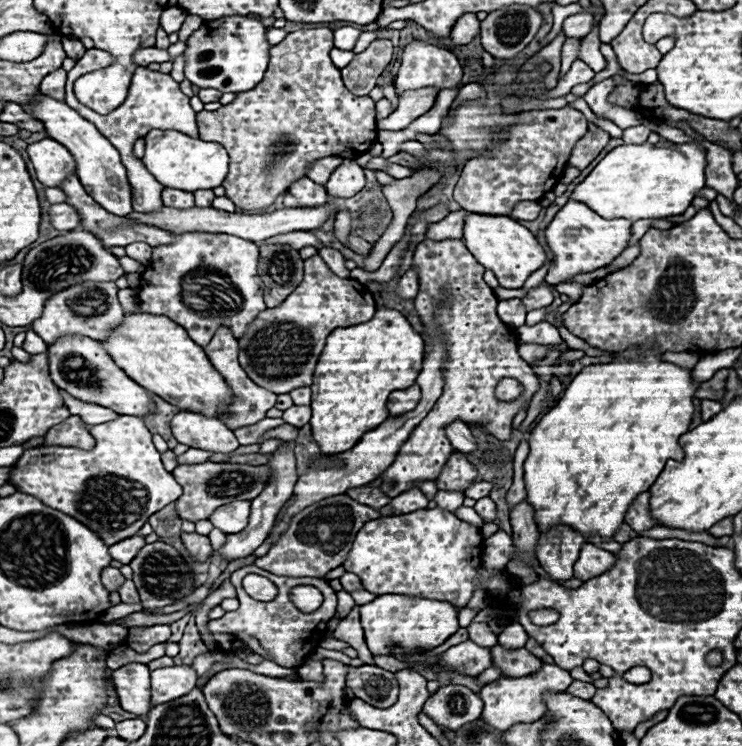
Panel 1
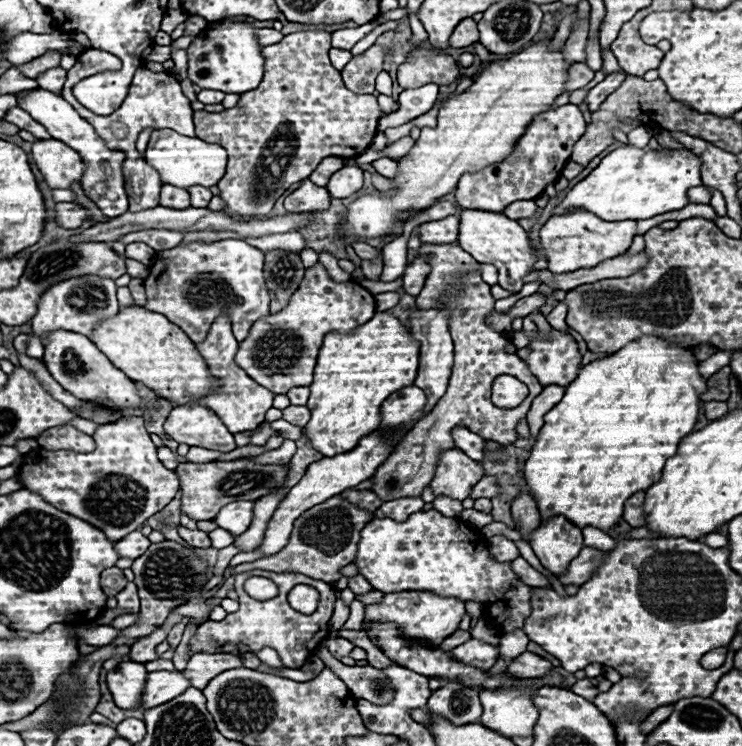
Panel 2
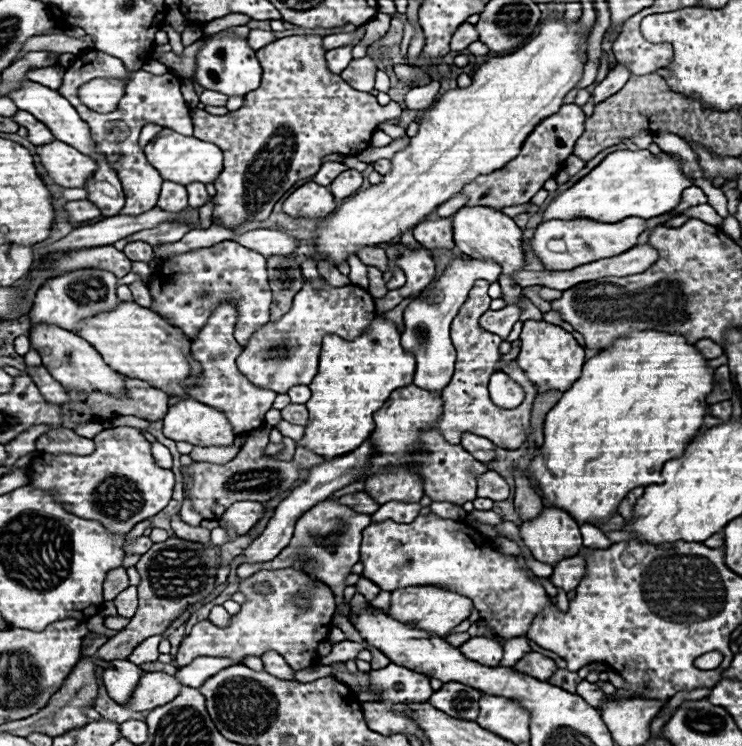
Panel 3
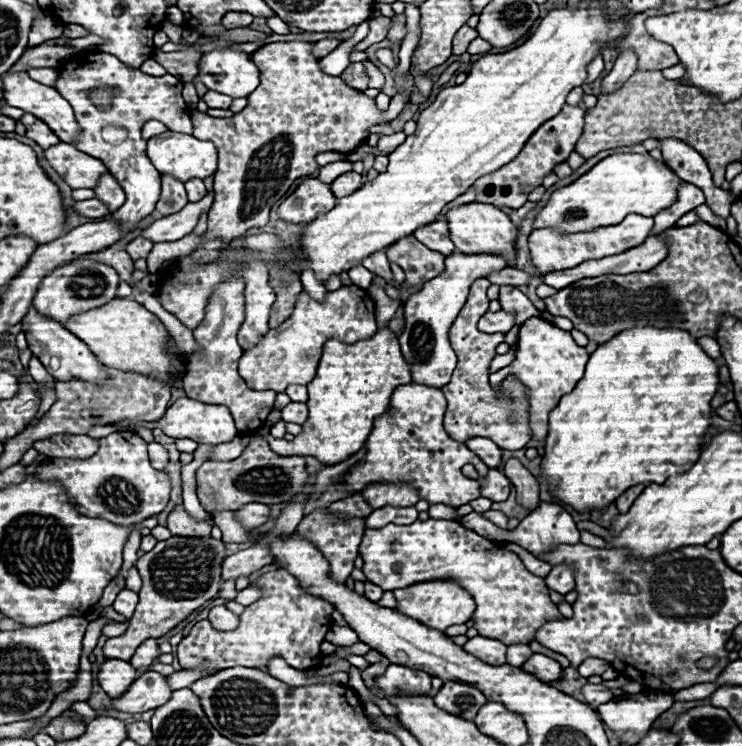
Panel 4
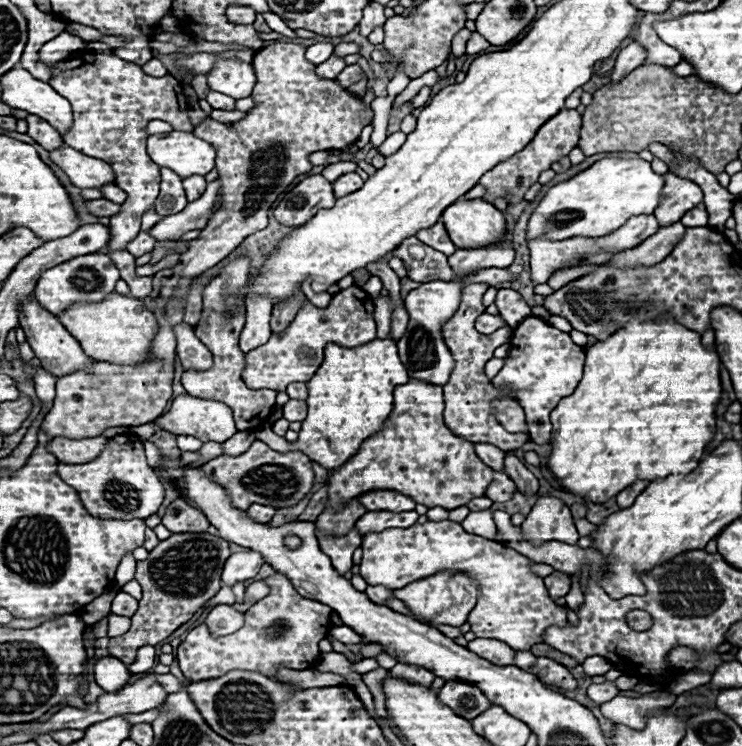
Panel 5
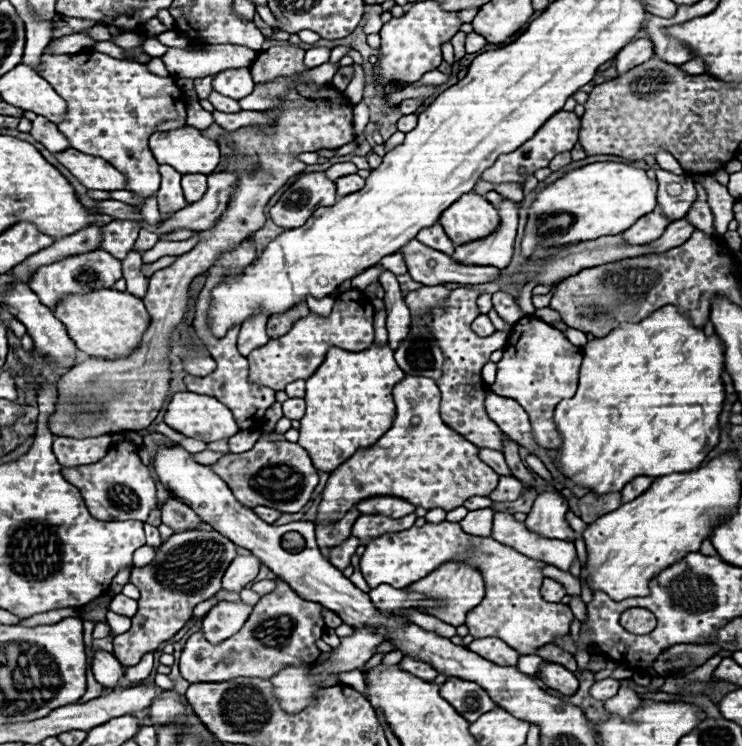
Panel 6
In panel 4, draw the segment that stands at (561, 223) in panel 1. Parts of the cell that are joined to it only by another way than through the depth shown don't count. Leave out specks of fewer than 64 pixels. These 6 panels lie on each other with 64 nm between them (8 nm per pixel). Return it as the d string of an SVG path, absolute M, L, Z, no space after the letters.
M628 214L620 224L600 226L594 230L586 230L586 232L560 232L558 228L552 228L552 226L540 228L540 230L534 230L528 238L532 262L540 274L574 268L586 260L598 260L598 258L614 256L614 254L620 254L620 252L626 252L626 250L638 246L648 236L652 226L654 226L652 218L646 218L640 214Z

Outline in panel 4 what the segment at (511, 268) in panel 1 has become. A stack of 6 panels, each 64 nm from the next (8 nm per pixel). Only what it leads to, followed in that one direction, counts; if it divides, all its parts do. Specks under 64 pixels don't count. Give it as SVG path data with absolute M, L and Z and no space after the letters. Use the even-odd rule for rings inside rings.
M480 202L462 204L462 206L452 208L446 214L446 220L448 220L448 226L450 226L450 238L452 238L458 252L462 252L462 254L494 254L494 256L502 256L506 260L506 268L512 268L516 264L518 228L496 206L482 206ZM502 284L498 300L500 300L502 310L514 313L516 325L521 325L528 318L532 318L532 316L540 316L540 310L528 300L528 296L522 294L514 286Z

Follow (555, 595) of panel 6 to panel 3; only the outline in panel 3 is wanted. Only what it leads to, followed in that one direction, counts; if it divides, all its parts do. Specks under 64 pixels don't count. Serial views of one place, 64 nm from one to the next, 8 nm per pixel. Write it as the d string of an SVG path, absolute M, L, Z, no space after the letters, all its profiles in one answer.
M578 554L574 558L562 560L554 568L554 574L550 576L550 580L552 580L554 586L568 592L568 590L574 590L580 584L584 574L586 574L586 558L584 558L584 554Z

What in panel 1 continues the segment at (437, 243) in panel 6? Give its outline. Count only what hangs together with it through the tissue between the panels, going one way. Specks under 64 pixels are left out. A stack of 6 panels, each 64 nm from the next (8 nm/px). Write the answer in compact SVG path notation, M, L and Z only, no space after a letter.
M466 210L450 212L444 220L430 224L426 230L426 236L428 238L462 238L466 216L468 216Z

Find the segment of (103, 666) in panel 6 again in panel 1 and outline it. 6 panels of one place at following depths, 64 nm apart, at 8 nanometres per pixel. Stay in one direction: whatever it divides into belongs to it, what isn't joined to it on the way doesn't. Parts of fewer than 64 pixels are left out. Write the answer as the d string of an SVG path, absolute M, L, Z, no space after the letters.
M126 664L112 672L112 684L118 692L120 706L126 712L144 716L152 708L150 670L146 664Z

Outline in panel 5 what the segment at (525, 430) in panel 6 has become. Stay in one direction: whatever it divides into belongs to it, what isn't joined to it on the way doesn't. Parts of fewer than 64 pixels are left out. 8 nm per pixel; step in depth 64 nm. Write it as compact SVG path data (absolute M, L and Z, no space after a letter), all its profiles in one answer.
M502 398L502 400L494 400L494 408L498 414L498 420L502 422L502 426L506 426L506 430L526 430L526 420L524 420L524 410L518 402Z

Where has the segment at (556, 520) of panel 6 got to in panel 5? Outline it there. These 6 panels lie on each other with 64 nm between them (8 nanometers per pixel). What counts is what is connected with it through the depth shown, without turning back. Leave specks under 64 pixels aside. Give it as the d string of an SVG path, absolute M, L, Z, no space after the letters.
M542 496L536 500L532 512L526 516L520 530L524 540L534 546L550 540L576 544L580 538L568 506L562 500L550 496Z

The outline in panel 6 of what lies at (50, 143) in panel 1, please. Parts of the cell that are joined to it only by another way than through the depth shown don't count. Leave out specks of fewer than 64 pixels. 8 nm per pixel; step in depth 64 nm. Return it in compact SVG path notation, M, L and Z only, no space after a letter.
M72 148L56 152L54 156L88 190L122 190L126 184L124 174L98 156L88 156Z

